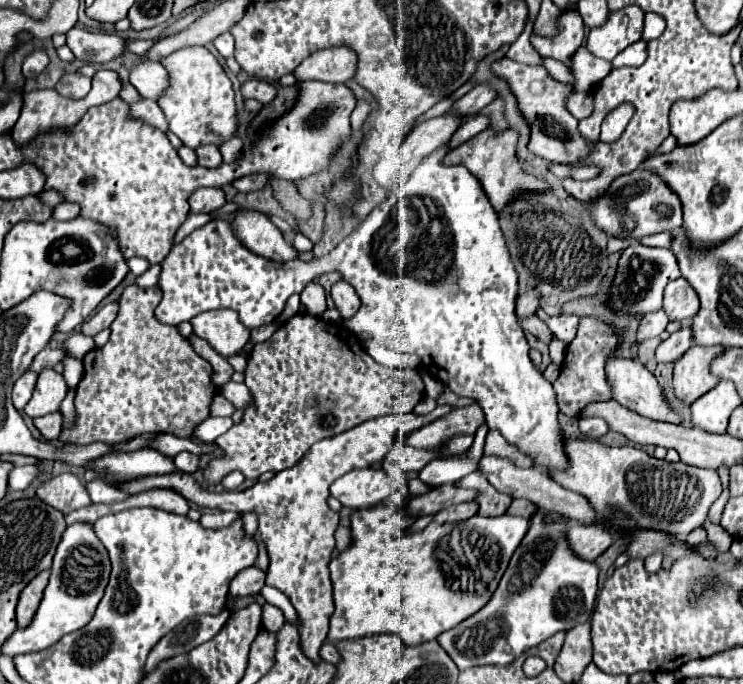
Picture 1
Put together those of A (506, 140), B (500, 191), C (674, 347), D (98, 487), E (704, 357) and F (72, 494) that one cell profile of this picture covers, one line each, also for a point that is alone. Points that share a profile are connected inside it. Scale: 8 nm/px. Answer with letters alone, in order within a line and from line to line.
A B
C
D
E
F

